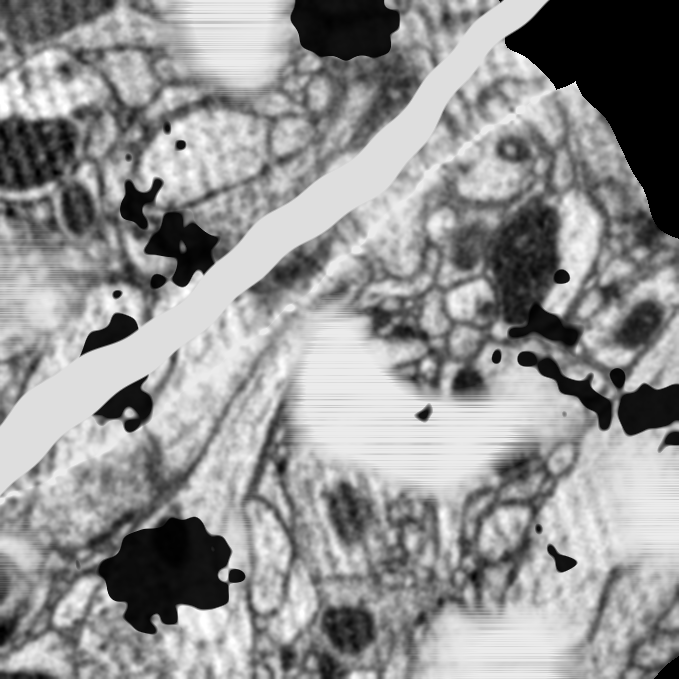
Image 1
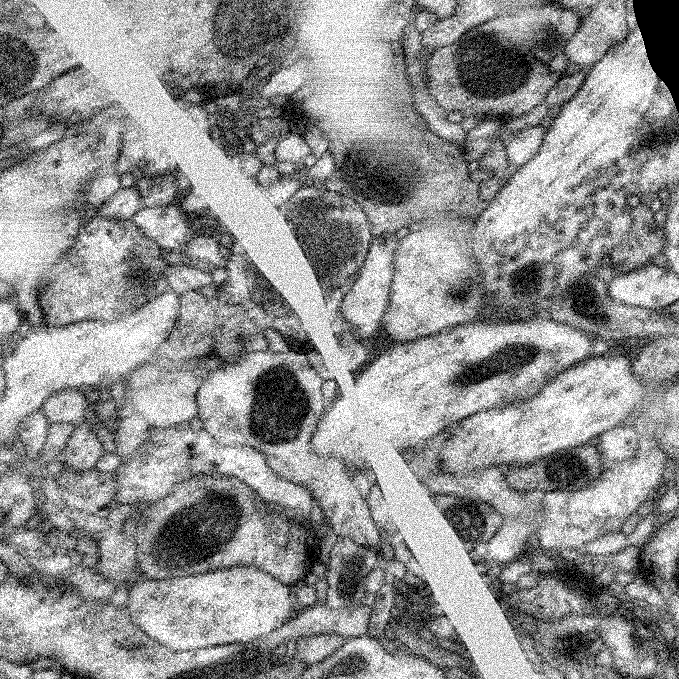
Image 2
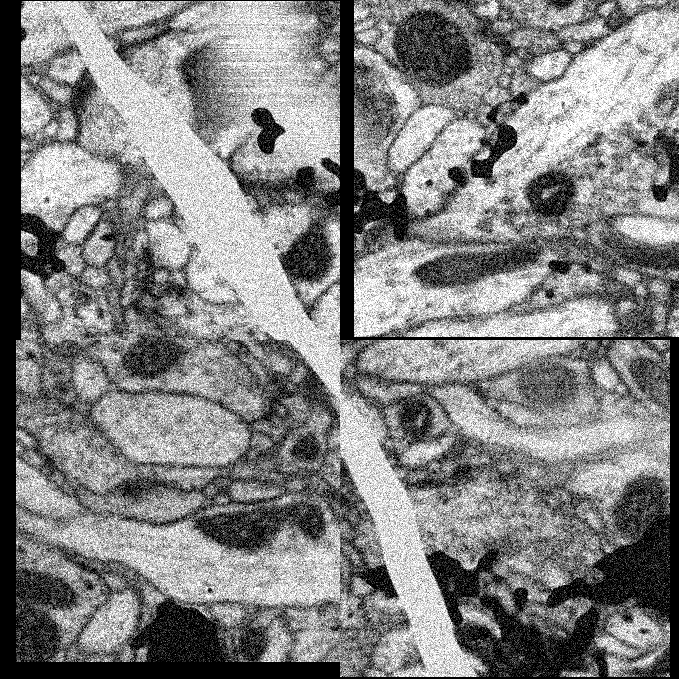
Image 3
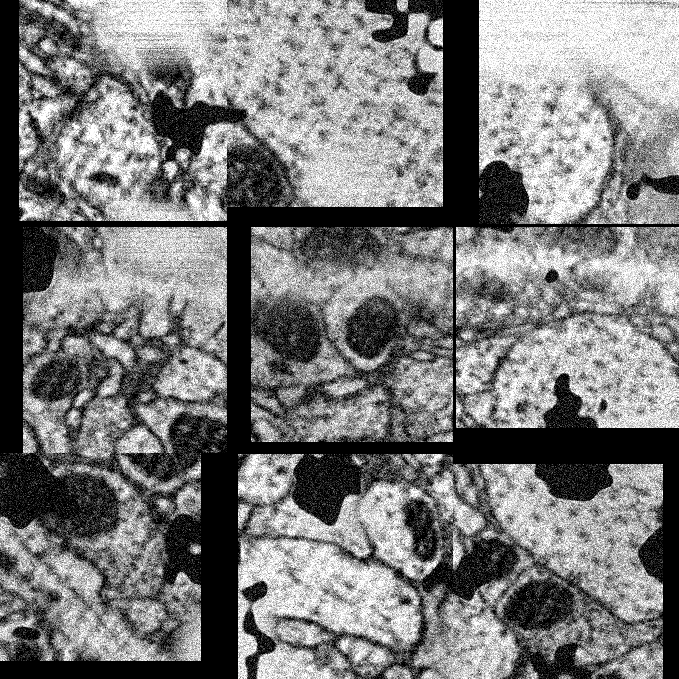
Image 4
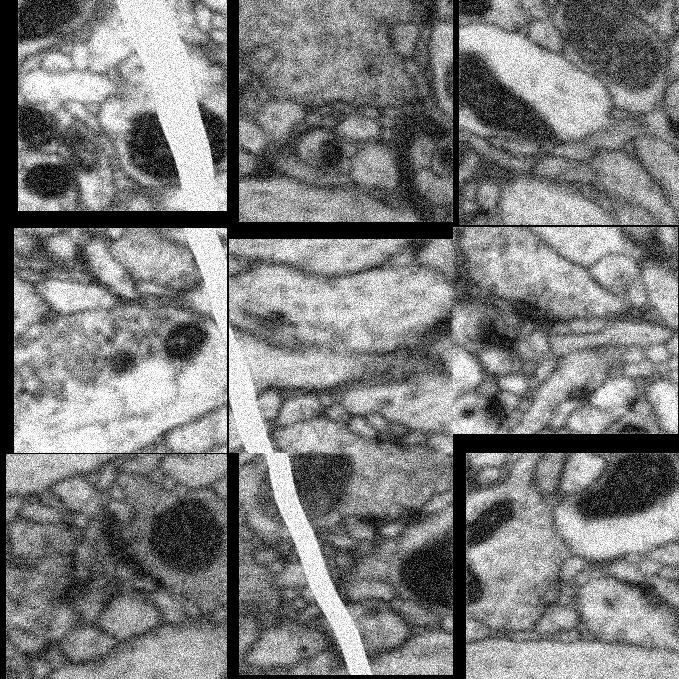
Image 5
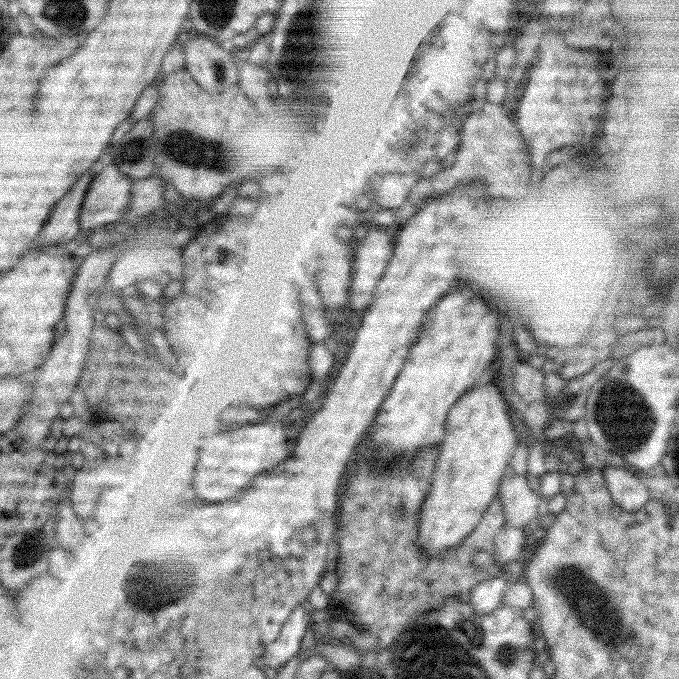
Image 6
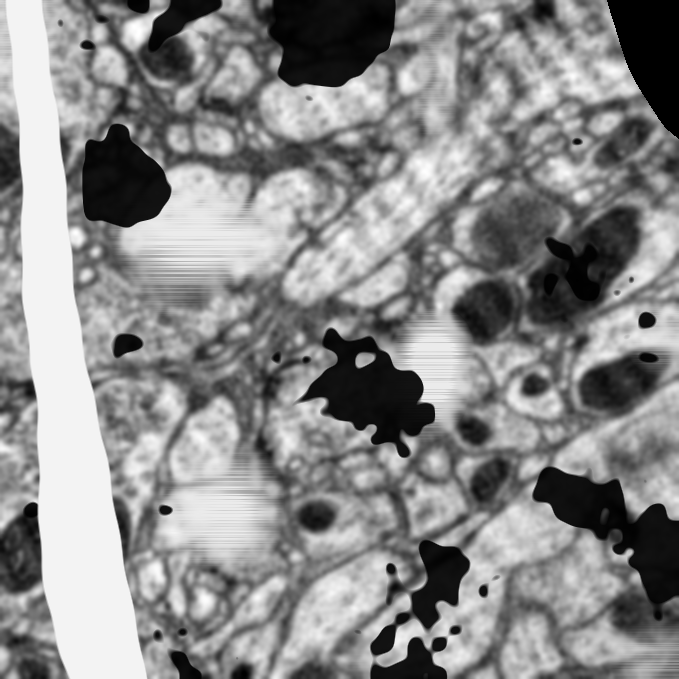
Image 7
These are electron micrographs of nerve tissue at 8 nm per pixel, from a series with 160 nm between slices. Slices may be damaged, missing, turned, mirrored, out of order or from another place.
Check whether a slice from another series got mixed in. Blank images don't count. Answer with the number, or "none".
4

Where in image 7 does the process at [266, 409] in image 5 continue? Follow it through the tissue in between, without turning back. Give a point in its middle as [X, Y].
[204, 447]

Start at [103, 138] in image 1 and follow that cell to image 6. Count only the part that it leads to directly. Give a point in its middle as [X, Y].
[630, 344]

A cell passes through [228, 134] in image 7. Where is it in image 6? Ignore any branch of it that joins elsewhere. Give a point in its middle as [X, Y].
[529, 382]

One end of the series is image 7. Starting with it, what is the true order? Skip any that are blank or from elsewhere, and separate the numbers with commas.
7, 6, 1, 5, 3, 2

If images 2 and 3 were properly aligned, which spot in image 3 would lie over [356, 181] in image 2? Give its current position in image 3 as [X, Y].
[413, 50]

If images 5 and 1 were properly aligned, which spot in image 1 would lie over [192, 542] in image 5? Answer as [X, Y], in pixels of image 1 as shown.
[358, 633]

